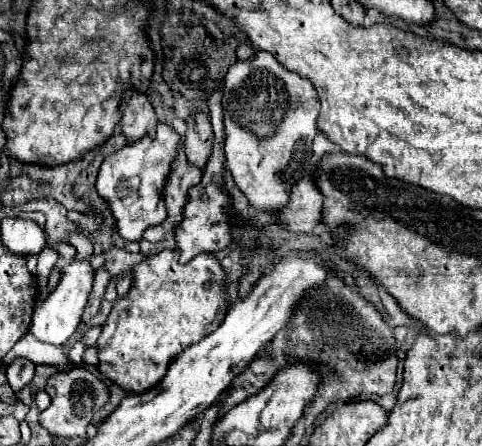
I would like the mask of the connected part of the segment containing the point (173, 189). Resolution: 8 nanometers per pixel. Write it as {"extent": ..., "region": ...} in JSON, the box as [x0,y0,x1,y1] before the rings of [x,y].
{"extent":[145,141,201,241],"region":[[[183,141],[179,145],[179,157],[173,163],[169,181],[165,185],[165,203],[167,203],[167,221],[163,221],[157,227],[147,229],[145,239],[147,241],[161,241],[167,233],[171,233],[173,229],[177,229],[177,225],[181,223],[181,213],[185,207],[185,201],[189,201],[189,187],[197,185],[197,181],[201,181],[201,169],[193,167],[187,163],[185,153],[183,153]]]}

